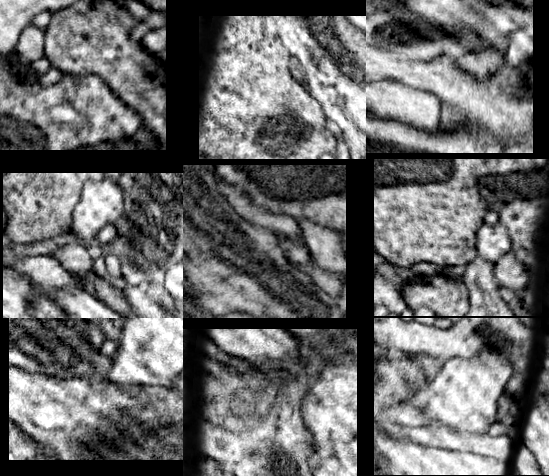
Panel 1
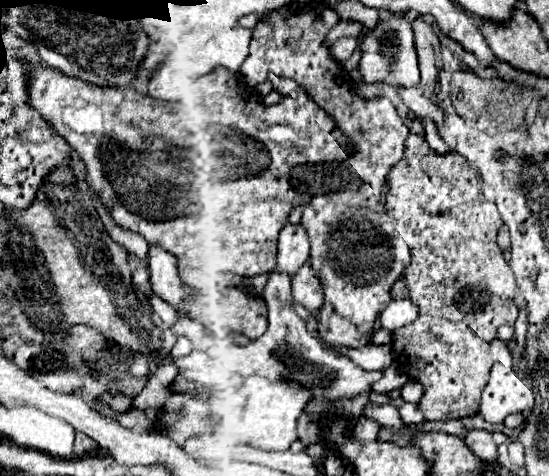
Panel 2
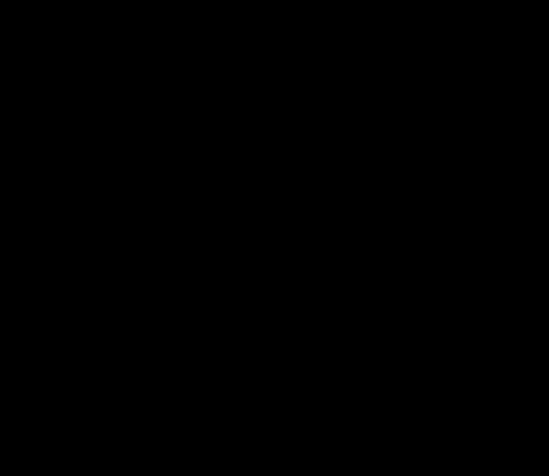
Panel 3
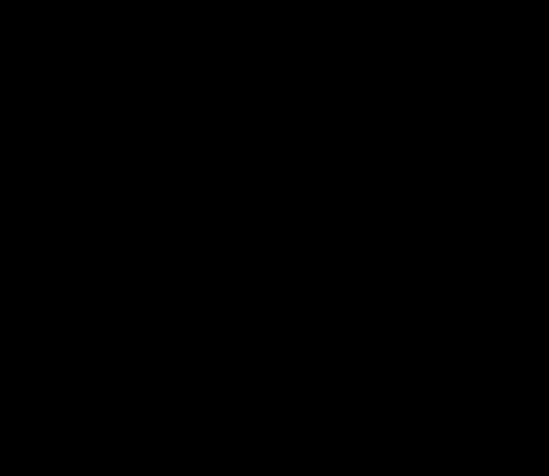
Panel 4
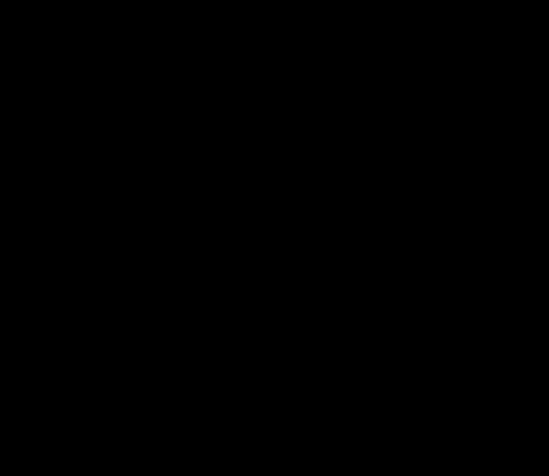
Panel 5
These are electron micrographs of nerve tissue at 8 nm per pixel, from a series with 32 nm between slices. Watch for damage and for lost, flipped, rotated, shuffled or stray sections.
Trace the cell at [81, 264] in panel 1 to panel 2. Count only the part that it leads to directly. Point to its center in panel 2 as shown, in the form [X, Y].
[482, 442]

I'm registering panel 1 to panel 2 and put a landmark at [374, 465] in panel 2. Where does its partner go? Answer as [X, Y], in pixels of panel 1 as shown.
[539, 434]

